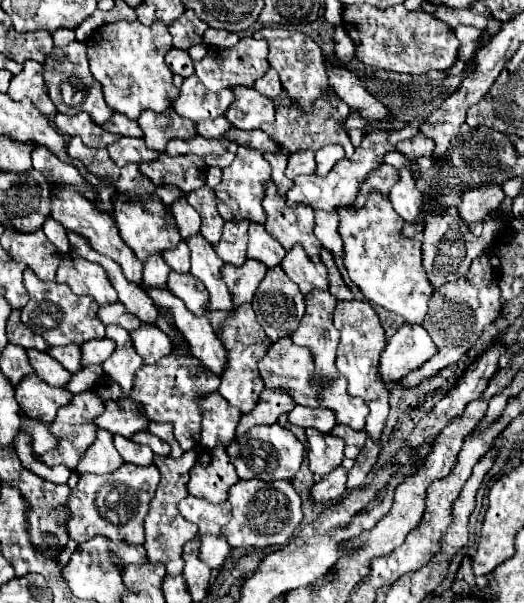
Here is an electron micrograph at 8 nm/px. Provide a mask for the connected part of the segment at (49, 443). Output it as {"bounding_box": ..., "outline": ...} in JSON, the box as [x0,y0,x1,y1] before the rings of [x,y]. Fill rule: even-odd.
{"bounding_box":[21,416,57,456],"outline":[[[27,416],[21,418],[21,430],[31,436],[31,446],[37,456],[57,446],[57,436],[51,432],[51,424],[53,422],[43,422],[43,420],[27,418]]]}

